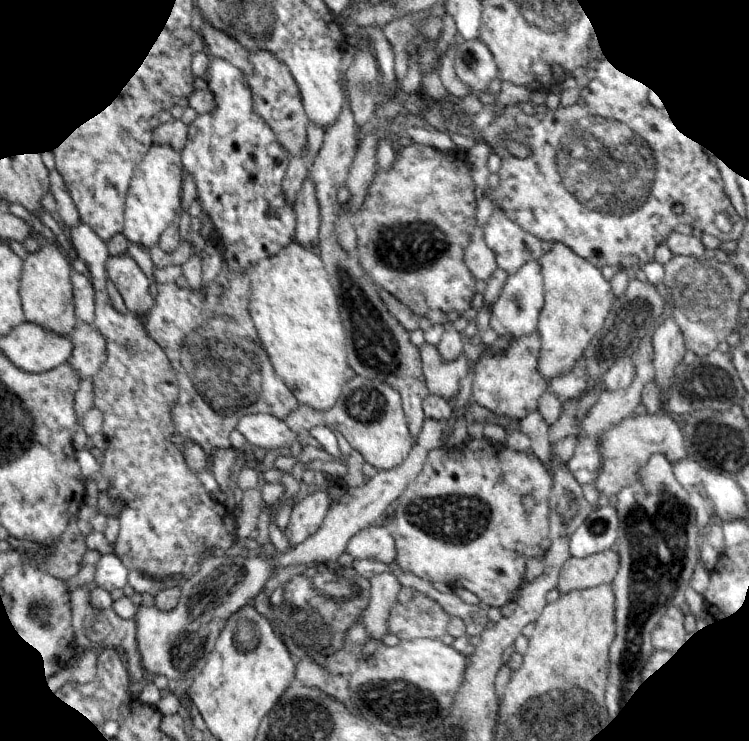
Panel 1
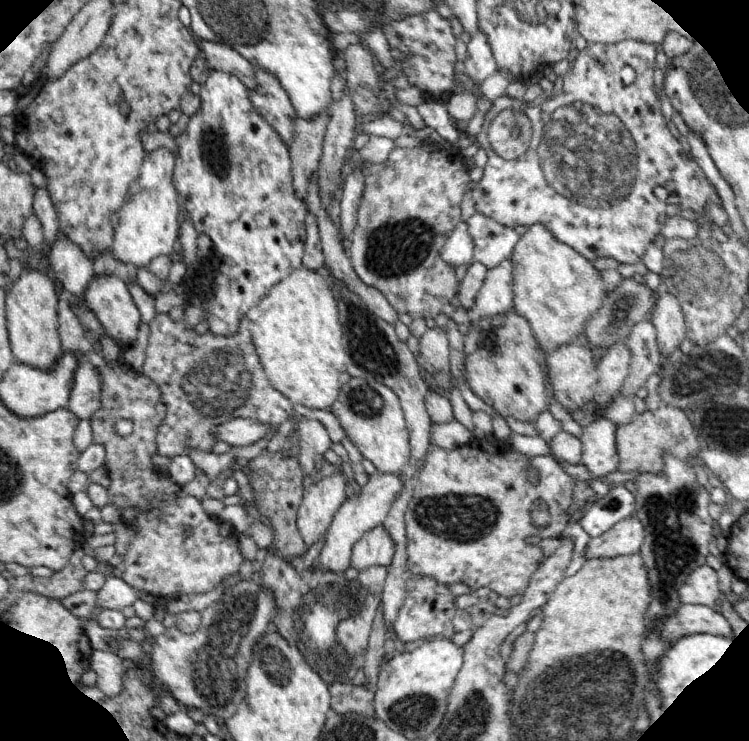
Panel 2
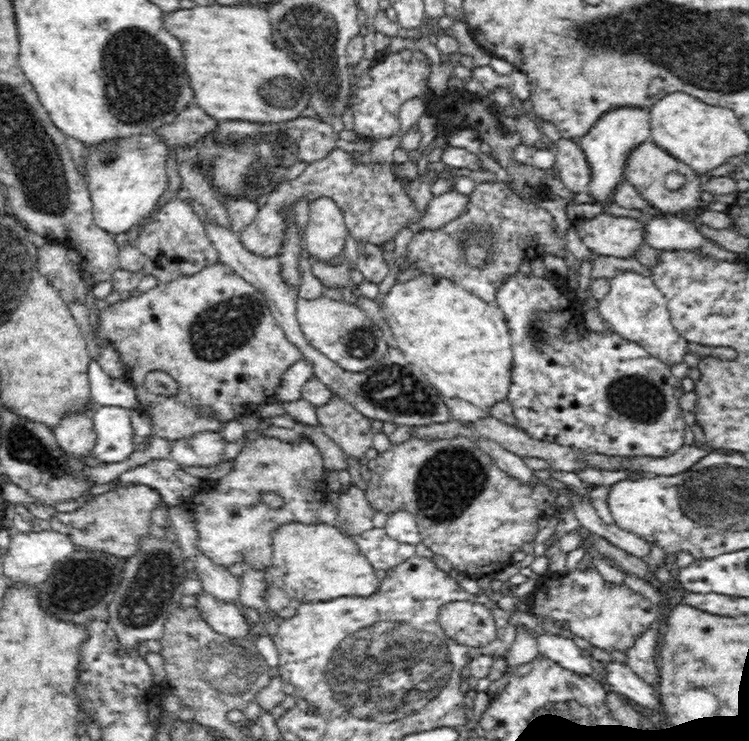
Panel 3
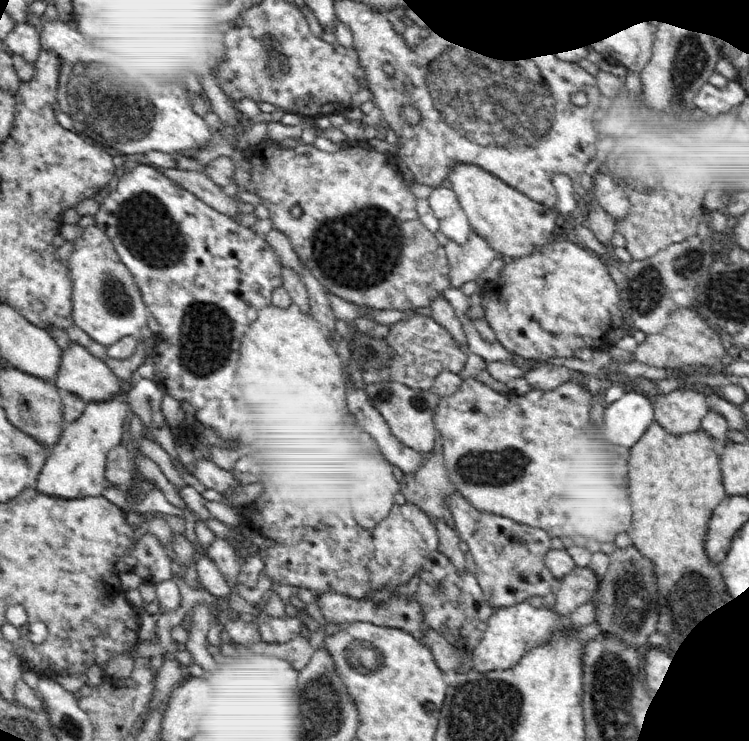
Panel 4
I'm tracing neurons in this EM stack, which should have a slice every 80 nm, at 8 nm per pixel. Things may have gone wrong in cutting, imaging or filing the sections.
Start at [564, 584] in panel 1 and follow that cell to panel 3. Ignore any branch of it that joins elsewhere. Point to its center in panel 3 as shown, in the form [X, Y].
[75, 436]

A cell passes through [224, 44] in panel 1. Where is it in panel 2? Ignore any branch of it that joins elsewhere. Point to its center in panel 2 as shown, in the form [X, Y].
[218, 54]

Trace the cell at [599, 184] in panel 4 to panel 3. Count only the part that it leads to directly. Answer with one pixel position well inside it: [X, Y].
[229, 620]

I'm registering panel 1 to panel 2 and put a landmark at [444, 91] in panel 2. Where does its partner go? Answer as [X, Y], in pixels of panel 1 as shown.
[439, 87]

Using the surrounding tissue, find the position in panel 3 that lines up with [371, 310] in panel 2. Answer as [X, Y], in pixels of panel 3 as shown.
[425, 425]

